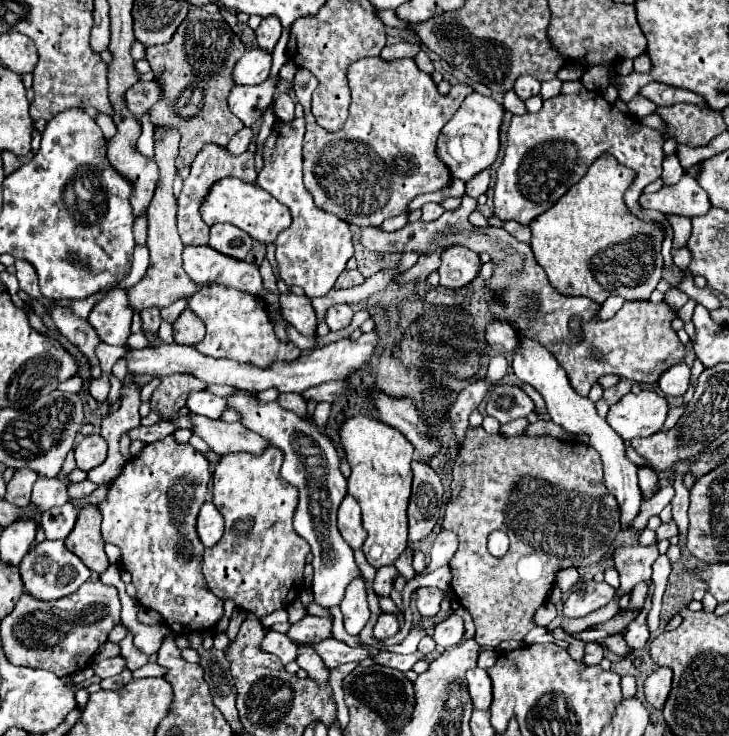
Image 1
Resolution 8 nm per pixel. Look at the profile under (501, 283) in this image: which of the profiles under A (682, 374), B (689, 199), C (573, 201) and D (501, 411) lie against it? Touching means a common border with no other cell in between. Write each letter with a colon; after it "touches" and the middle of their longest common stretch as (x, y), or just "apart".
A: touches (668, 368)
B: apart
C: touches (541, 267)
D: apart

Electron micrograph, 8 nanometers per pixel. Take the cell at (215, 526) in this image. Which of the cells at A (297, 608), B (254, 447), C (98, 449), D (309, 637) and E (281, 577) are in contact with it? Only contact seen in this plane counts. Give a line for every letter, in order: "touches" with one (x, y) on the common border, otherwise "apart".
A: apart
B: apart
C: apart
D: apart
E: touches (223, 524)

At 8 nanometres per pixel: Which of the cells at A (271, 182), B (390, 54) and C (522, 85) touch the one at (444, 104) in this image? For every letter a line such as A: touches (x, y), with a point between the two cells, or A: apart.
A: touches (306, 187)
B: touches (394, 60)
C: apart

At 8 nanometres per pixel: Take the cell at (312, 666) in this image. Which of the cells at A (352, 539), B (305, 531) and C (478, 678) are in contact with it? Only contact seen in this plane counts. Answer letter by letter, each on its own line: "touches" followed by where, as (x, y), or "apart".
A: apart
B: apart
C: apart

